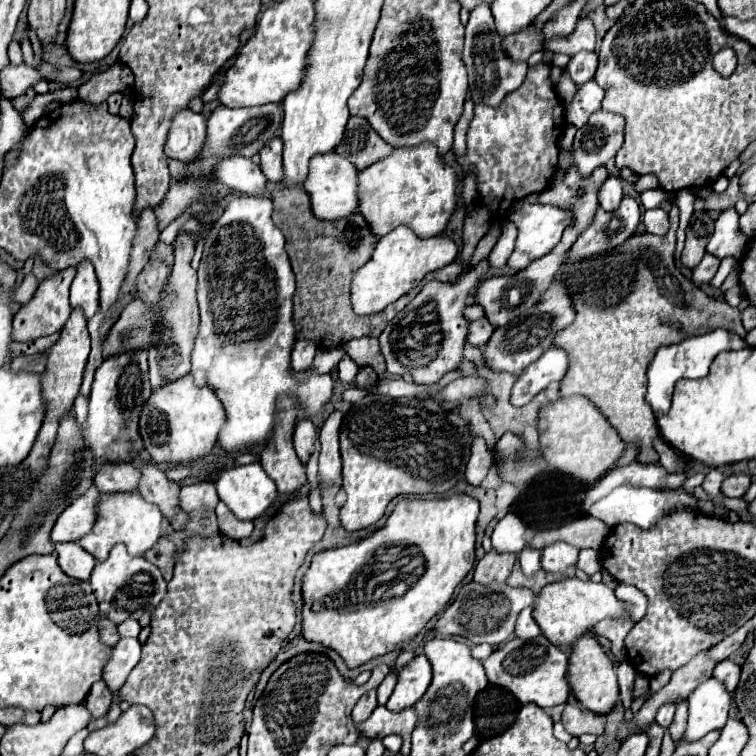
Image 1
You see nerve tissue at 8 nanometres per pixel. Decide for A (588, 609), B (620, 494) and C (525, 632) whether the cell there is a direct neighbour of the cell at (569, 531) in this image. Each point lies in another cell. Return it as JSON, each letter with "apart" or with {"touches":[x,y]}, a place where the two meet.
{"A":"apart","B":{"touches":[599,519]},"C":"apart"}

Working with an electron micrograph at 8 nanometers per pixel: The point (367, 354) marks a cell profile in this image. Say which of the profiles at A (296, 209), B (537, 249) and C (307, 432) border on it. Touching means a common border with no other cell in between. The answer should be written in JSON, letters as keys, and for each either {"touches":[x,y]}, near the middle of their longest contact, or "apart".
{"A":{"touches":[359,337]},"B":"apart","C":"apart"}

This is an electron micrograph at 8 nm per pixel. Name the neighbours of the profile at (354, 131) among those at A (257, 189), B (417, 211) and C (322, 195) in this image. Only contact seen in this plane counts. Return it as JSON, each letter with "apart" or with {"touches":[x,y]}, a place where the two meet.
{"A":"apart","B":{"touches":[376,161]},"C":{"touches":[347,159]}}

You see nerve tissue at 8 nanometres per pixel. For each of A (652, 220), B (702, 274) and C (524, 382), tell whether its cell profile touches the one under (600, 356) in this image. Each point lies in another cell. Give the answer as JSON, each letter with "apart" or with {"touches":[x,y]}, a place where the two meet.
{"A":{"touches":[666,233]},"B":{"touches":[693,280]},"C":{"touches":[567,359]}}

